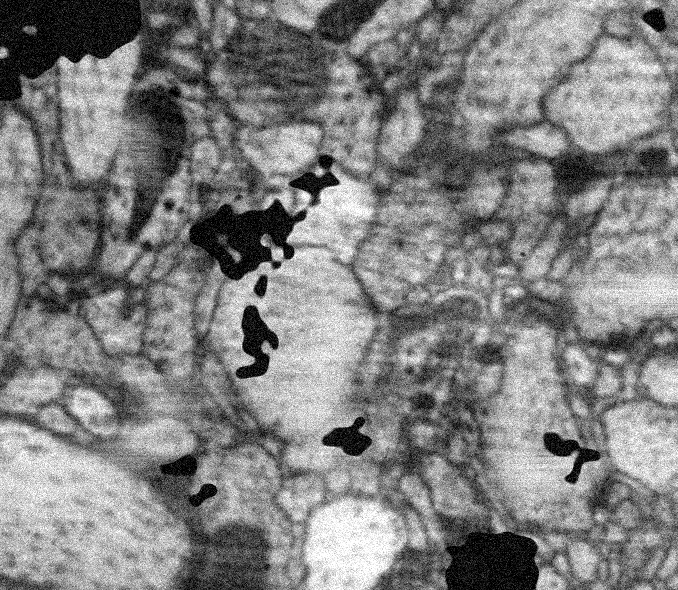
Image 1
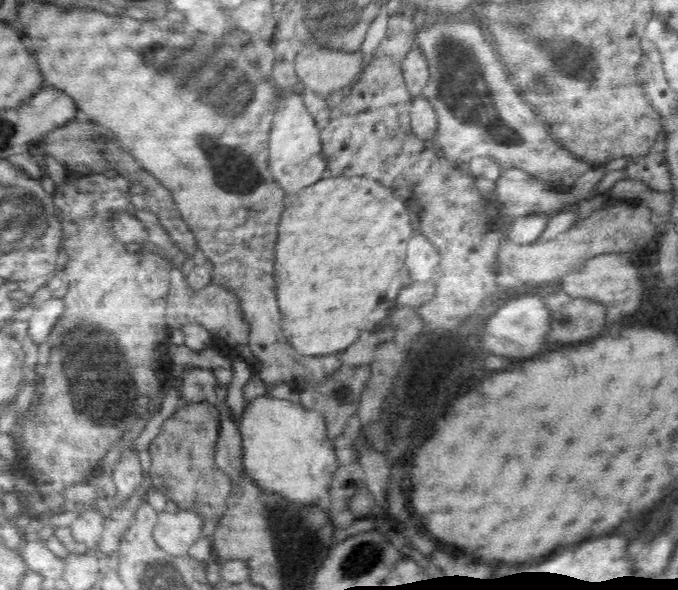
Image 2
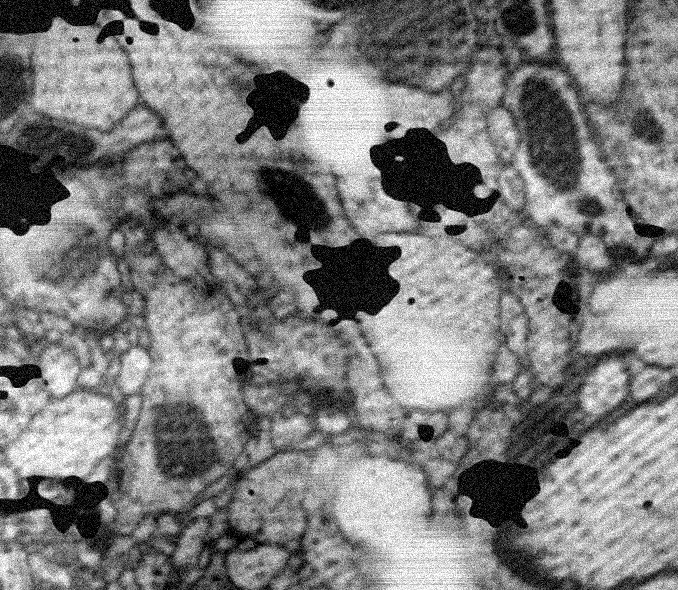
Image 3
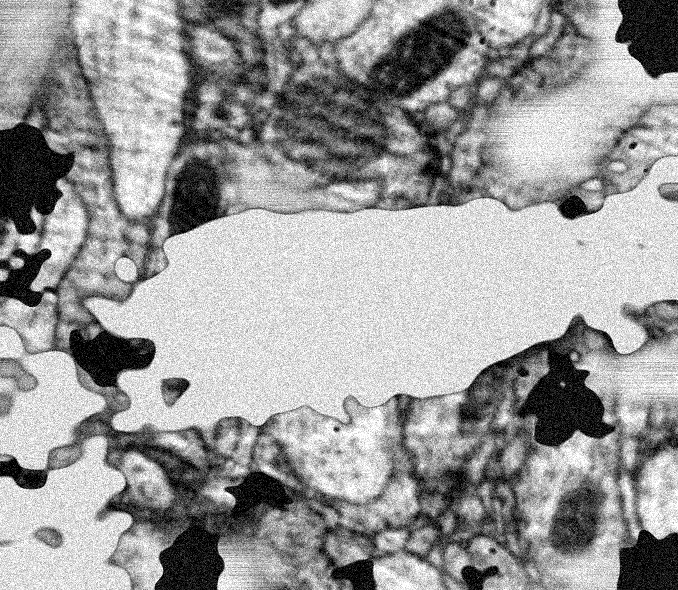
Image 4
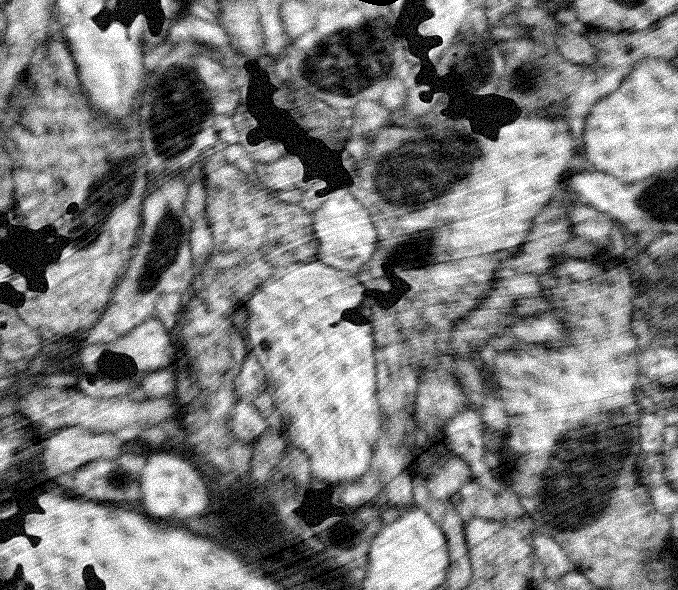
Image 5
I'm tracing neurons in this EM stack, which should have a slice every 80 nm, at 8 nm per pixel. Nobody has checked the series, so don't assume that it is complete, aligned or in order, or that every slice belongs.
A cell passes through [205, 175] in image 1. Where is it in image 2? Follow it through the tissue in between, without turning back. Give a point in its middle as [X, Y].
[415, 70]

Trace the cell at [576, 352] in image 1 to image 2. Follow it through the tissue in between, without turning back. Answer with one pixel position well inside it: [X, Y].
[47, 312]

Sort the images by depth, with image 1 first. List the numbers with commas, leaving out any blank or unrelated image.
1, 4, 3, 2, 5

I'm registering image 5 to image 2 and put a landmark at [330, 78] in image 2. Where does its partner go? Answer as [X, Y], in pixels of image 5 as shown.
[290, 182]

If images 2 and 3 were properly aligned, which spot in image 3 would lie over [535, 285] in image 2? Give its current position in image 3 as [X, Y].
[605, 351]

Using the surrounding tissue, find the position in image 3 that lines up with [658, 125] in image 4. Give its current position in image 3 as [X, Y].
[97, 50]

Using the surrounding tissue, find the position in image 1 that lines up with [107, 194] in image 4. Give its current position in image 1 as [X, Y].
[56, 135]

